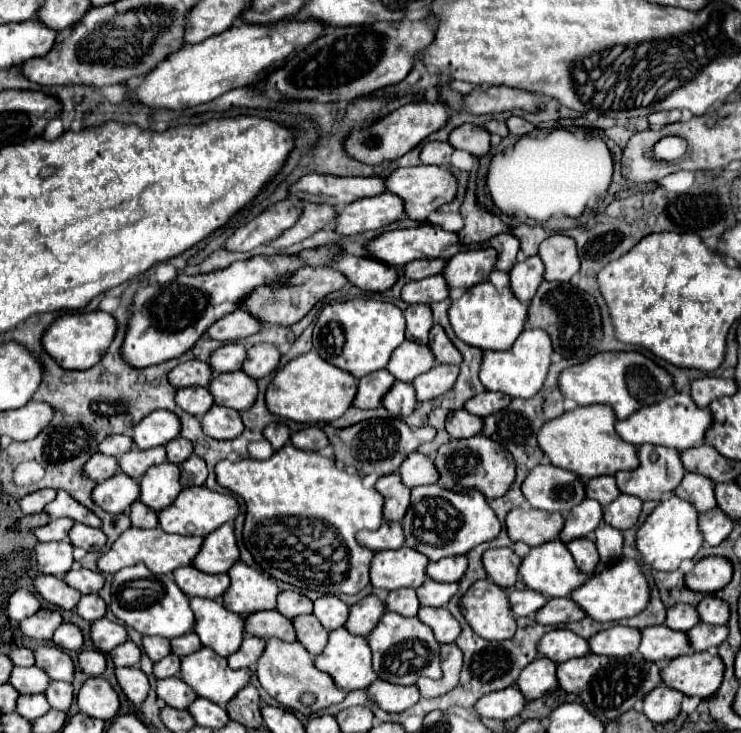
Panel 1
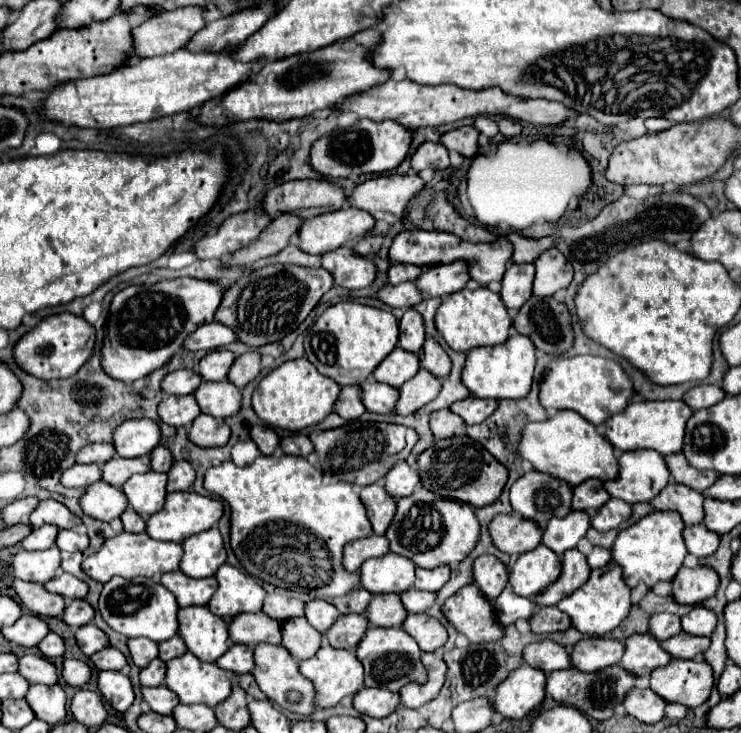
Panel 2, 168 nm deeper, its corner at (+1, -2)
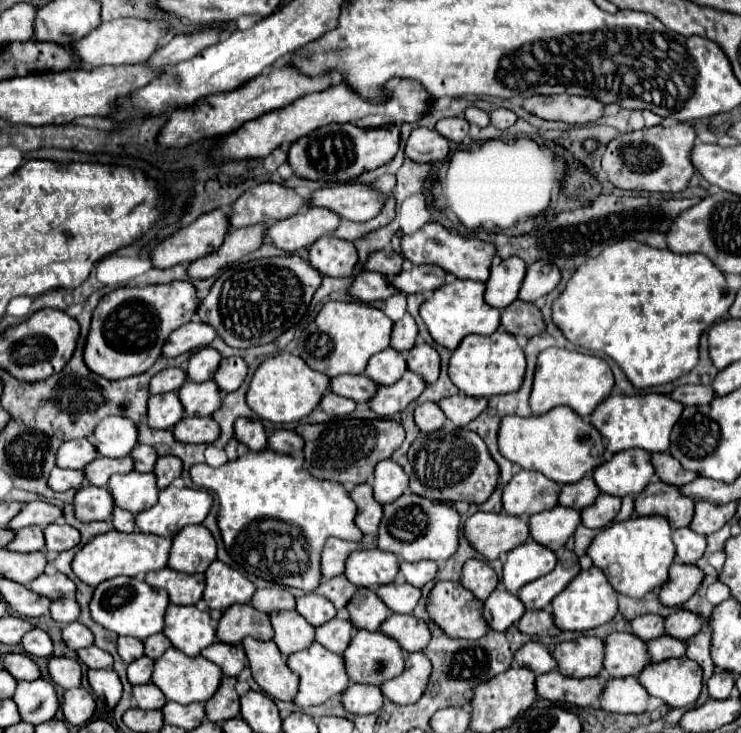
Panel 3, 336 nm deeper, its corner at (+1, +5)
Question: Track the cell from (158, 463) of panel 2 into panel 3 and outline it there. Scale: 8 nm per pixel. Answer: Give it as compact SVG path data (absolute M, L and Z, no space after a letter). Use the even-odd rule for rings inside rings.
M135 445L131 451L133 463L135 463L135 471L139 473L149 473L153 471L153 465L157 461L157 453L153 453L153 449L149 445Z

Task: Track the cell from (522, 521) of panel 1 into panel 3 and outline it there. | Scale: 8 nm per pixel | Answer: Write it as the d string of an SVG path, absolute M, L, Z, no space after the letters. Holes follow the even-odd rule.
M479 511L465 521L463 531L471 547L487 561L497 559L501 553L507 553L529 539L527 521L505 513Z

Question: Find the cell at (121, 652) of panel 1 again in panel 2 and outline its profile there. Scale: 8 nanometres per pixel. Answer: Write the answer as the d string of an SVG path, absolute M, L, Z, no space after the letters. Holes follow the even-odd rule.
M109 646L109 648L103 648L101 652L93 654L91 656L93 664L99 668L99 670L123 670L127 666L127 658L121 650Z

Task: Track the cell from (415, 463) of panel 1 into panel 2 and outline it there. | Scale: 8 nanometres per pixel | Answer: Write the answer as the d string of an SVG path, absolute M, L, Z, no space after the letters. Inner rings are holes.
M405 460L395 464L385 476L385 490L391 492L395 498L403 498L413 494L413 490L421 484L419 472L413 470Z

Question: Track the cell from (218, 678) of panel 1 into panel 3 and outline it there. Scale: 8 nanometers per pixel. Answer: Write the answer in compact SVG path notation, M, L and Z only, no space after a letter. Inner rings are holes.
M169 647L159 659L155 659L151 683L157 685L169 701L175 701L181 705L189 705L195 701L203 703L217 691L217 685L221 683L221 669L217 669L217 665L213 665L211 661L205 661L205 657L201 655L185 657L185 653L181 653L179 649Z

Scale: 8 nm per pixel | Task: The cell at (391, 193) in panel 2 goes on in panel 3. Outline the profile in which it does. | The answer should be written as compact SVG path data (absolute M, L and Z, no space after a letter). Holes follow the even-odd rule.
M339 183L333 187L323 187L311 193L309 205L323 207L337 213L341 219L347 221L369 221L379 215L383 207L385 195L373 191L367 185L355 183Z

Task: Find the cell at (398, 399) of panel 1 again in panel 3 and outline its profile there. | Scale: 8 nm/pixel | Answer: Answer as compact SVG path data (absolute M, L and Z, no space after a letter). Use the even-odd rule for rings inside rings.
M337 375L331 379L329 389L341 397L349 397L355 403L367 403L377 391L377 385L365 375Z

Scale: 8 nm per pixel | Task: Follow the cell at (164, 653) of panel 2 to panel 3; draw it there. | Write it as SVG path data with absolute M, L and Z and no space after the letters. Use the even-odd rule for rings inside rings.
M155 633L155 635L147 637L147 639L143 641L143 645L145 645L145 651L143 651L143 653L145 653L149 659L161 657L161 653L165 653L165 649L171 647L171 645L169 645L169 639L163 637L163 633Z

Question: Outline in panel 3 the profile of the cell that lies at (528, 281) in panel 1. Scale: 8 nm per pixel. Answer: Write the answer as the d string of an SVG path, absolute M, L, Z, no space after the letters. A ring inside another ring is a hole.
M509 257L491 267L491 277L485 283L485 303L495 309L509 307L519 293L527 265L519 257Z

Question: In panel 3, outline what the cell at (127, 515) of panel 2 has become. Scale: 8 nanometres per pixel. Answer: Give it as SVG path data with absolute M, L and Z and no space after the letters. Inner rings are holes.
M113 509L113 527L123 533L133 533L135 531L135 517L125 513L123 509Z

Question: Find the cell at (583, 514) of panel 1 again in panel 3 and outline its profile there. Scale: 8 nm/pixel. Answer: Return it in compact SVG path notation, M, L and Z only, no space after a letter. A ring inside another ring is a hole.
M557 505L549 511L541 511L529 517L529 533L533 541L549 547L551 551L557 551L565 547L567 539L575 533L579 523L581 523L579 511Z

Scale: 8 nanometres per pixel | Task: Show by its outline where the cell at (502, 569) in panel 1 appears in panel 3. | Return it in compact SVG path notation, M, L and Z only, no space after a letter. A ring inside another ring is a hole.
M469 559L463 565L461 585L469 589L479 601L485 601L493 589L497 587L497 575L495 571L481 559Z

